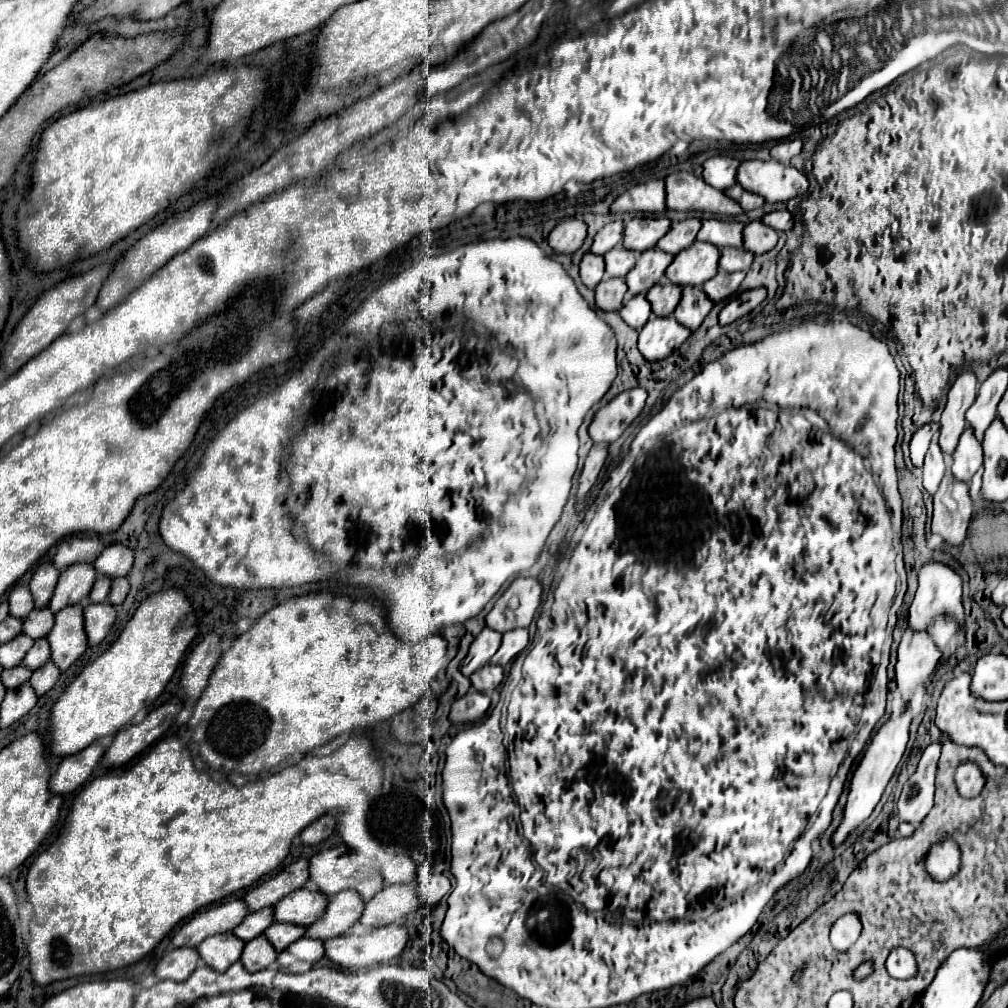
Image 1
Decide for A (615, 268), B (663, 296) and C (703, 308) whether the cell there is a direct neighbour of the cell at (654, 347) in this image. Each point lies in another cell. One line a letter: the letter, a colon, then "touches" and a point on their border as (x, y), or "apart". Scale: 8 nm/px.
A: apart
B: touches (661, 316)
C: touches (681, 323)

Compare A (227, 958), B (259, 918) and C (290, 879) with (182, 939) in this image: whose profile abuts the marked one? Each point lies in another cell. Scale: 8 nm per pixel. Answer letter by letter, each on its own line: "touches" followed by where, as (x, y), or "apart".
A: touches (211, 935)
B: touches (241, 921)
C: touches (246, 905)

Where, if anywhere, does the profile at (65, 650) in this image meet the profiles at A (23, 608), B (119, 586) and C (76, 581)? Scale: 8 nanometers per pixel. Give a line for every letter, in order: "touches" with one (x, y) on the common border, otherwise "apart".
A: apart
B: apart
C: touches (67, 605)

